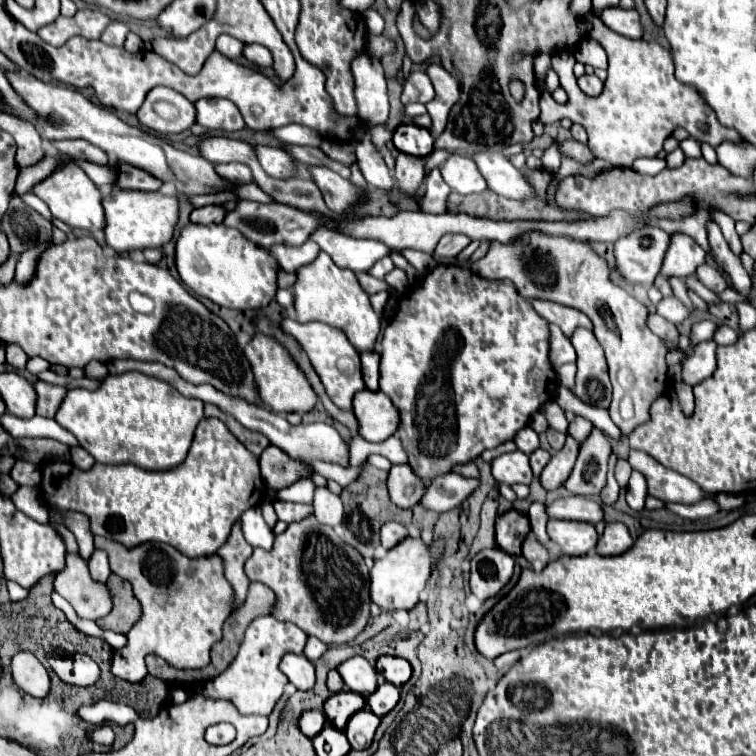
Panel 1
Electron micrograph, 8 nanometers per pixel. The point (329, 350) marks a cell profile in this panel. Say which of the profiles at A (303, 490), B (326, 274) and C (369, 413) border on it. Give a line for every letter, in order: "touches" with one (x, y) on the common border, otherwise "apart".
A: apart
B: touches (330, 326)
C: touches (354, 395)

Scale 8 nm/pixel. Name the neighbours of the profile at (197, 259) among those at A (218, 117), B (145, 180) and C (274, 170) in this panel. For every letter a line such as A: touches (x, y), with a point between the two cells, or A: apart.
A: apart
B: apart
C: apart

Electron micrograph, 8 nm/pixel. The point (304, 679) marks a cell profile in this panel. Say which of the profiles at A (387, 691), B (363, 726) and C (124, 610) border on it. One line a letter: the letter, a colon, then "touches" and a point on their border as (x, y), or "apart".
A: apart
B: apart
C: apart

